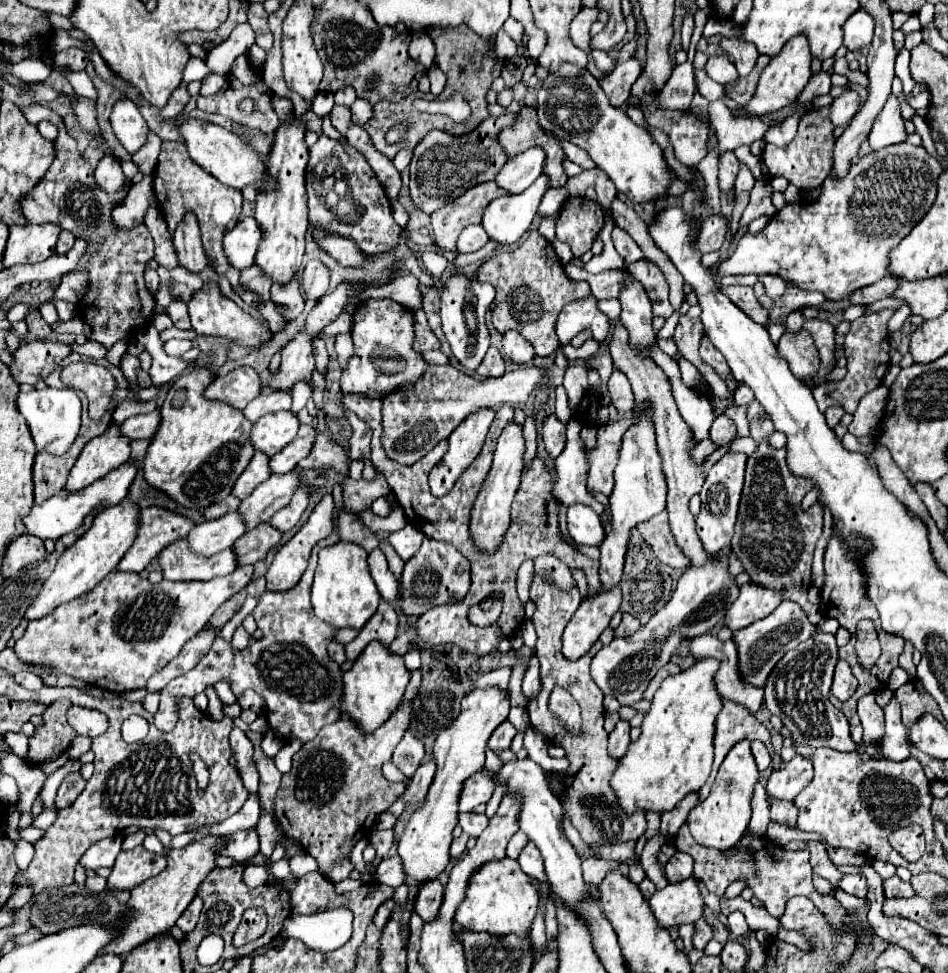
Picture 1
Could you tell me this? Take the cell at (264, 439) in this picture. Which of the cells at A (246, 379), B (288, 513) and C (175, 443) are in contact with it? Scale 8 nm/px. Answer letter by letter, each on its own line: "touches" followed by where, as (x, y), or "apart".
A: apart
B: apart
C: touches (250, 436)

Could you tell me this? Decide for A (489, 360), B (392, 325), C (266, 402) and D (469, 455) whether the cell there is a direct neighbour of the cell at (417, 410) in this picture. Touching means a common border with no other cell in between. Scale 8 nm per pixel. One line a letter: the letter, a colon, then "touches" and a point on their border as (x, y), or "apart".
A: touches (488, 376)
B: touches (422, 374)
C: apart
D: touches (467, 415)

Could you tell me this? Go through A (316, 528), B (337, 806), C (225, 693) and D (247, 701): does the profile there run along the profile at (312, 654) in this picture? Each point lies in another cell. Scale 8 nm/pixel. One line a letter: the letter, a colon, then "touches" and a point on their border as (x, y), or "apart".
A: touches (304, 570)
B: touches (322, 728)
C: touches (230, 686)
D: touches (258, 695)

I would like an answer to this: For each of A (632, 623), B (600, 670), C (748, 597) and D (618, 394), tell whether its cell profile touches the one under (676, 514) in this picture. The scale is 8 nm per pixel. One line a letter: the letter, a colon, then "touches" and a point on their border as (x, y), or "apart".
A: apart
B: touches (705, 563)
C: apart
D: touches (629, 384)

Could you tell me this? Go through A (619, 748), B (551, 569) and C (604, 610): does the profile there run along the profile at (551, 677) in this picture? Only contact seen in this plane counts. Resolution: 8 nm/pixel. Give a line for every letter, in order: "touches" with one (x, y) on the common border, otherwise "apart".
A: touches (608, 748)
B: touches (553, 583)
C: touches (562, 640)

